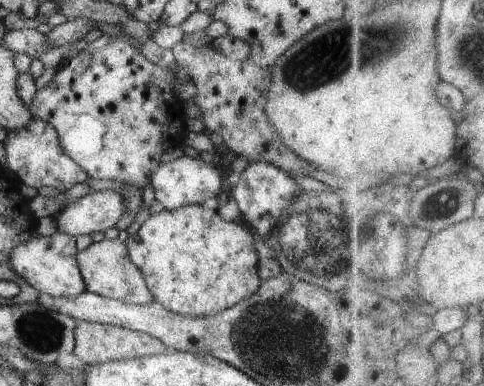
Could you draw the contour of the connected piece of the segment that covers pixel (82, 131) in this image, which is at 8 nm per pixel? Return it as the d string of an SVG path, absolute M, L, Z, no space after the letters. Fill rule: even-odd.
M102 33L100 38L89 42L87 47L82 49L76 57L72 57L70 61L65 62L58 71L56 75L52 78L52 81L48 83L44 89L38 89L36 91L34 98L30 101L30 112L34 119L44 121L48 125L52 125L53 129L56 129L58 142L63 147L63 151L71 157L81 169L92 177L92 179L112 179L118 181L118 183L126 183L126 188L122 191L116 189L120 192L125 199L125 214L124 217L115 225L119 230L126 229L131 223L135 216L135 213L142 203L142 192L144 186L148 182L150 175L160 167L162 163L160 157L170 149L170 147L181 146L183 143L185 130L182 129L181 121L182 118L182 100L178 97L178 88L181 85L181 81L177 78L174 72L167 69L162 69L155 61L151 61L145 58L137 49L134 49L128 42L124 41L124 37L110 37L106 33Z

